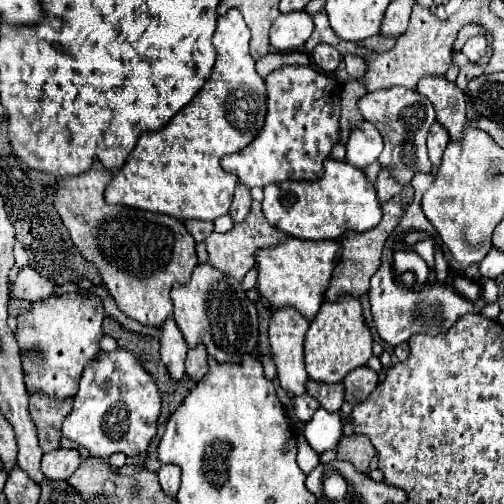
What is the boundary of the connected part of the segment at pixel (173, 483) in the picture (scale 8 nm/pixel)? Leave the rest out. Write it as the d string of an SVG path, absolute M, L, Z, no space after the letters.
M162 464L162 468L158 470L158 478L160 478L160 486L168 496L176 496L178 488L180 488L180 466L174 464Z

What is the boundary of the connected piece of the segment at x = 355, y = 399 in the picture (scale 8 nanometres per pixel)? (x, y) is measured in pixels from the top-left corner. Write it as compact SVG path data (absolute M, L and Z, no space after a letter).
M360 366L360 368L352 370L352 372L348 372L346 378L342 380L342 384L344 384L344 398L346 398L346 402L360 404L376 388L378 374L374 370L370 370L368 366Z

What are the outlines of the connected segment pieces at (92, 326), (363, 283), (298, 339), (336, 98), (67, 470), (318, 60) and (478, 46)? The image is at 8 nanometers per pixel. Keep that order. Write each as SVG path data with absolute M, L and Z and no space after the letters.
M62 294L38 300L30 312L18 316L16 340L22 352L24 382L28 392L44 392L50 398L72 398L78 390L84 366L100 350L104 304L96 294Z
M390 198L388 202L384 202L382 206L384 210L384 216L380 220L378 226L366 230L366 232L346 232L342 238L340 238L340 244L342 244L342 256L340 256L340 262L336 264L334 272L332 272L332 280L330 280L330 286L326 290L326 300L328 302L334 302L338 300L342 294L352 294L356 298L360 298L362 294L368 292L368 284L370 284L370 278L374 276L374 272L380 268L380 258L382 258L382 250L384 250L384 244L386 244L386 238L390 236L390 232L398 226L400 218L404 216L404 210L402 210L402 200L400 198Z
M294 306L272 308L272 314L270 314L270 354L276 364L280 386L284 390L292 392L294 396L300 396L306 392L304 384L308 380L308 374L304 368L304 348L302 346L304 346L308 326L310 326L310 322L300 312L296 312Z
M282 66L266 76L268 88L268 114L262 134L240 152L222 158L222 168L248 186L250 190L272 182L284 180L318 180L322 174L322 162L330 156L332 146L340 140L338 118L340 118L340 84L328 74L320 74L314 66Z
M52 450L42 456L42 472L50 480L68 480L80 466L78 450Z
M320 44L320 46L316 46L316 50L312 52L312 62L314 62L314 66L318 66L318 68L324 70L324 72L334 72L334 70L338 68L340 60L342 60L342 54L340 54L336 48L332 48L332 46Z
M474 36L470 38L464 48L462 48L462 54L470 60L470 62L478 62L484 54L486 54L486 38L484 36Z

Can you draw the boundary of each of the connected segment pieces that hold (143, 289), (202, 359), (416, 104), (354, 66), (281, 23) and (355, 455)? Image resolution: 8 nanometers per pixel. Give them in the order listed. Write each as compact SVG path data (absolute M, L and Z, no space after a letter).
M98 160L80 176L58 178L54 208L68 228L74 246L98 268L104 286L116 300L116 306L128 318L138 320L144 326L160 328L164 318L172 314L172 284L186 284L198 264L194 238L186 226L172 216L106 204L104 186L110 178L112 172Z
M196 346L196 348L188 350L186 374L196 382L202 378L202 374L206 374L206 356L208 356L208 352L204 350L204 346Z
M388 88L388 90L376 90L368 92L360 100L360 112L364 120L372 122L378 132L384 138L384 150L378 156L380 164L390 168L394 178L402 184L410 182L416 172L432 172L432 164L426 154L426 134L430 126L436 122L436 114L428 98L420 96L416 90L408 88Z
M345 54L343 60L346 65L346 70L351 75L355 75L357 79L361 78L366 71L366 64L362 58L354 54Z
M306 12L280 14L270 28L270 44L280 52L302 48L312 34L312 18Z
M360 434L344 436L336 446L336 458L352 462L358 472L368 472L370 460L374 456L376 456L376 450L368 436L360 436Z

